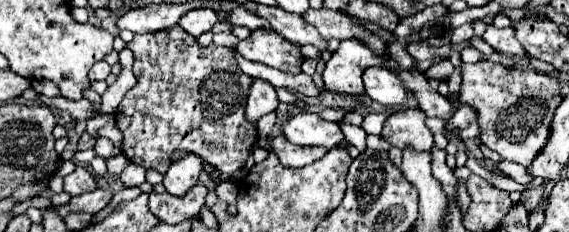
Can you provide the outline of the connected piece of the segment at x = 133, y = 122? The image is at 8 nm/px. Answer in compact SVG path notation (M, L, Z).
M178 26L134 36L128 48L134 52L138 82L126 92L114 114L122 132L124 156L160 174L168 170L170 154L178 148L200 156L222 174L242 168L258 132L244 120L246 74L238 68L234 50L216 44L198 46L196 38Z

